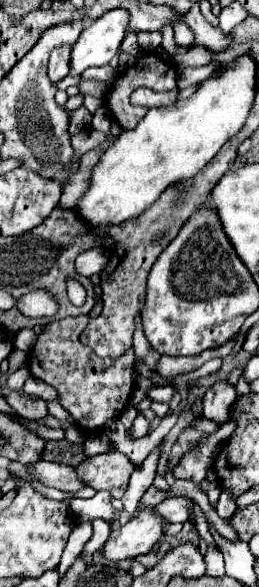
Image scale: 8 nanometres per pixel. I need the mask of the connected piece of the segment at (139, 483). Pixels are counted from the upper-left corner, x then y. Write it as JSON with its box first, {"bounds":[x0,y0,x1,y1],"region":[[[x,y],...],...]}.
{"bounds":[122,449,160,515],"region":[[[154,449],[154,451],[144,459],[144,463],[132,473],[130,485],[128,485],[128,489],[126,489],[124,497],[122,497],[122,505],[124,505],[124,511],[126,511],[126,513],[130,513],[130,515],[136,513],[142,495],[144,495],[146,489],[152,485],[154,475],[156,475],[158,457],[160,457],[160,449]]]}

